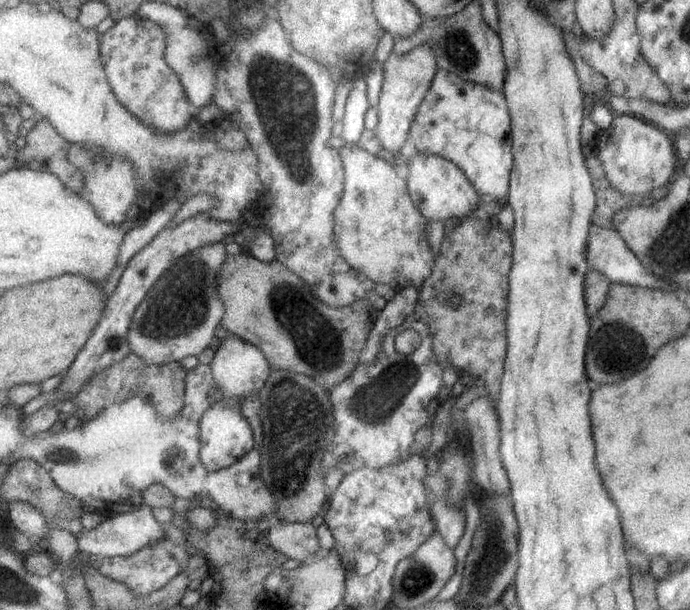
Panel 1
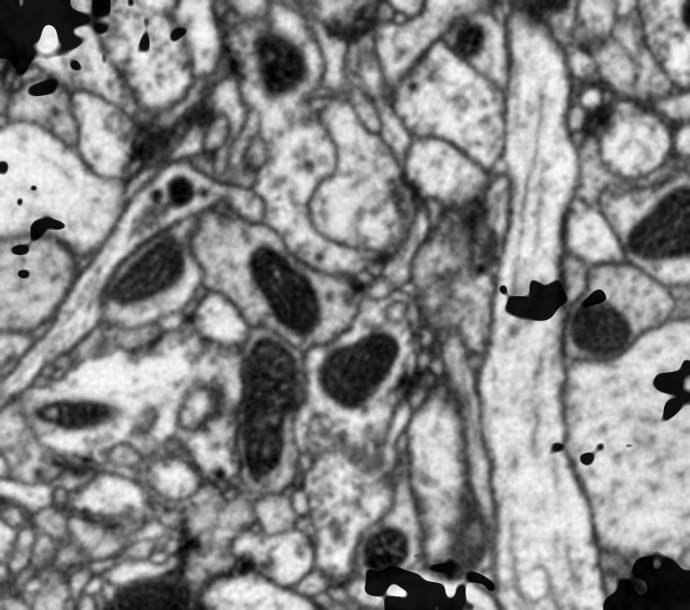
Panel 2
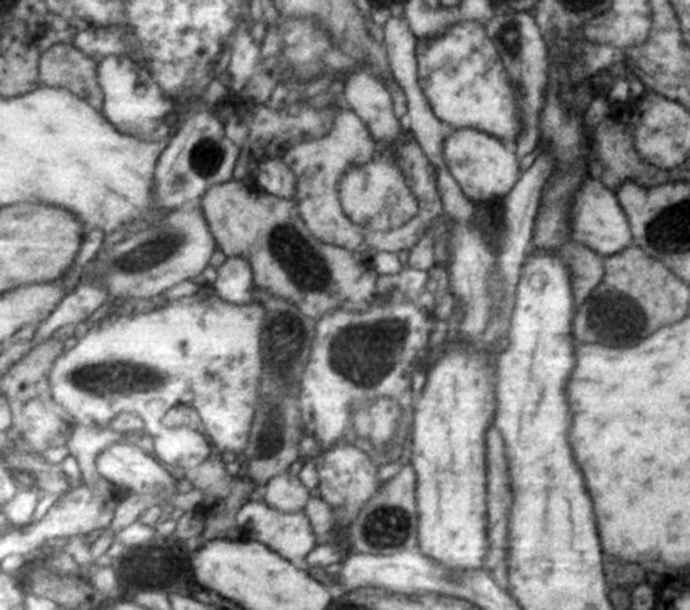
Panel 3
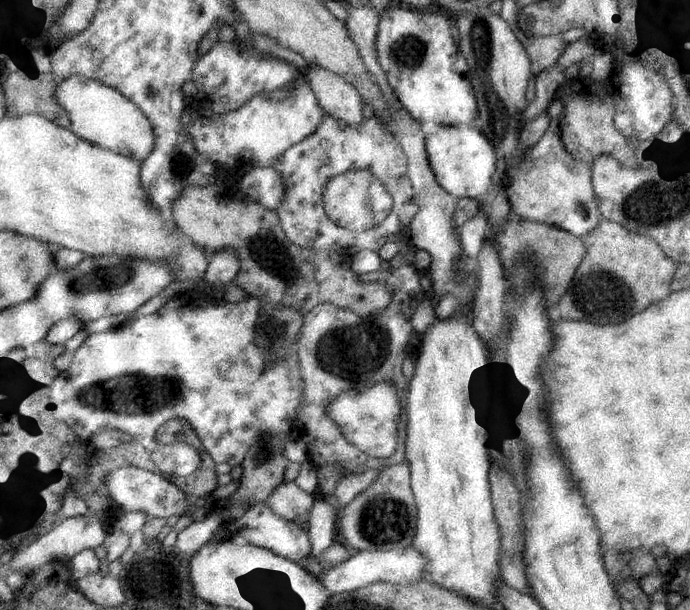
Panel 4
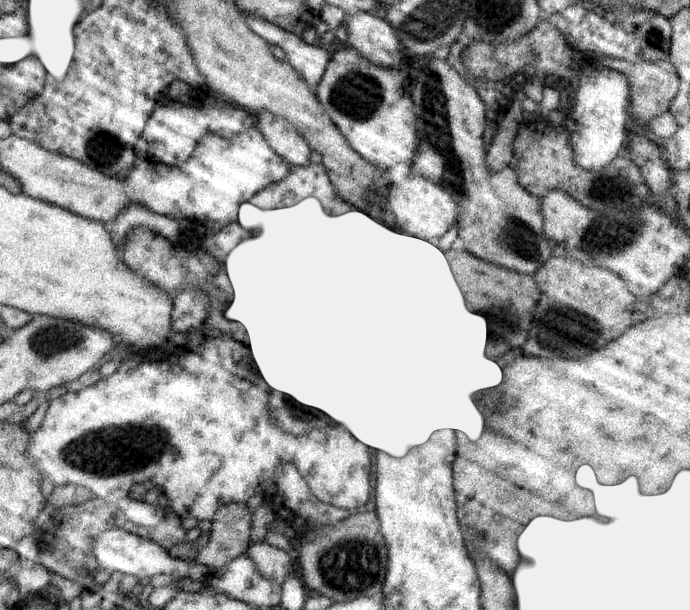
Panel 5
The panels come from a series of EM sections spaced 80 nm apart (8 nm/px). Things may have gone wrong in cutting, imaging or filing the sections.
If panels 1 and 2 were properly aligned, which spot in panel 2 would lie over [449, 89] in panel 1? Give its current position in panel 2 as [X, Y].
[444, 64]

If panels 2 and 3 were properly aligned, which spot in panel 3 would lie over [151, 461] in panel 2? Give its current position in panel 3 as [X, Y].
[160, 429]

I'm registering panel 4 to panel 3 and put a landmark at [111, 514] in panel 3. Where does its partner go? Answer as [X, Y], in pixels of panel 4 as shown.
[111, 531]

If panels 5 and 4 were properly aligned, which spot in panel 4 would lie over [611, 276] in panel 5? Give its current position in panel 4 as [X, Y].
[653, 240]

